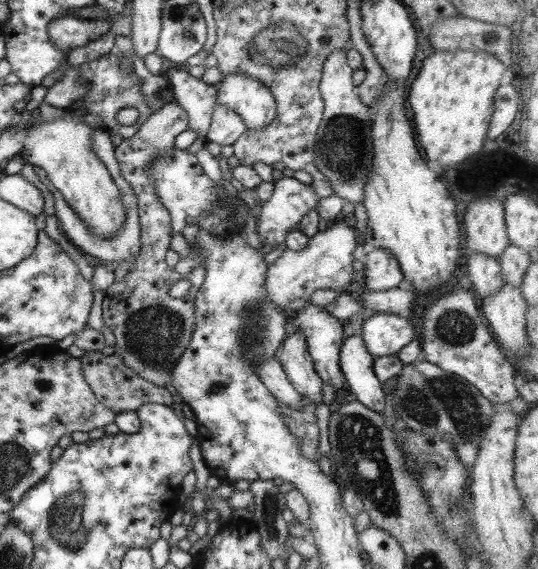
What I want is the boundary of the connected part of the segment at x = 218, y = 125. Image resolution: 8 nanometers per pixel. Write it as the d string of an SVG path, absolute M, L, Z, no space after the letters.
M216 102L210 126L205 135L206 141L218 147L231 146L246 130L238 114Z

